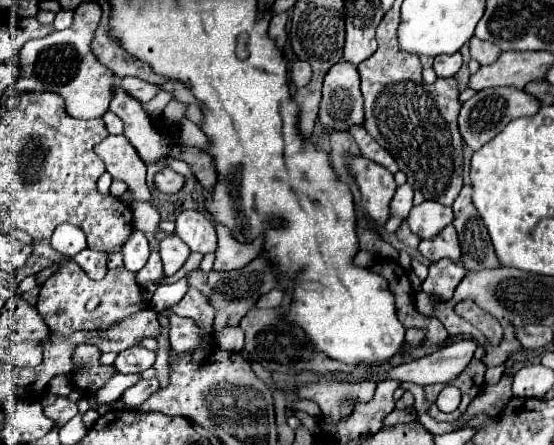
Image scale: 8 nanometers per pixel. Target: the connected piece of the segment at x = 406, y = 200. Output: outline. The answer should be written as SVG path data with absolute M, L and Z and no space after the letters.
M409 183L399 185L393 199L391 199L391 203L389 203L391 215L389 215L387 223L385 223L385 229L389 233L395 233L401 227L401 223L407 219L411 207L413 207L413 189L411 189L411 185Z

